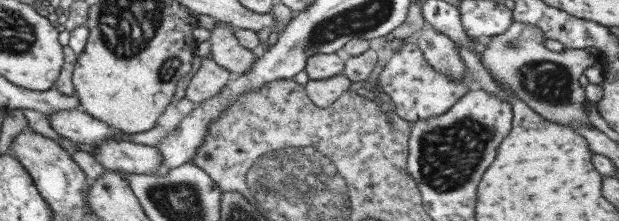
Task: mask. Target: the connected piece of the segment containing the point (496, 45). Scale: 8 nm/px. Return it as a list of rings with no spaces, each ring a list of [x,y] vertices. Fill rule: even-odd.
[[[514,22],[502,34],[482,39],[486,49],[479,55],[480,63],[488,71],[488,74],[496,82],[505,87],[509,87],[516,98],[526,104],[536,115],[550,123],[568,126],[568,123],[584,123],[586,127],[592,124],[587,120],[583,112],[583,103],[589,103],[584,98],[584,88],[578,84],[578,78],[582,76],[584,70],[592,64],[602,61],[601,51],[596,48],[565,49],[562,52],[550,52],[542,46],[543,35],[540,30],[532,25],[525,25],[524,22]]]

